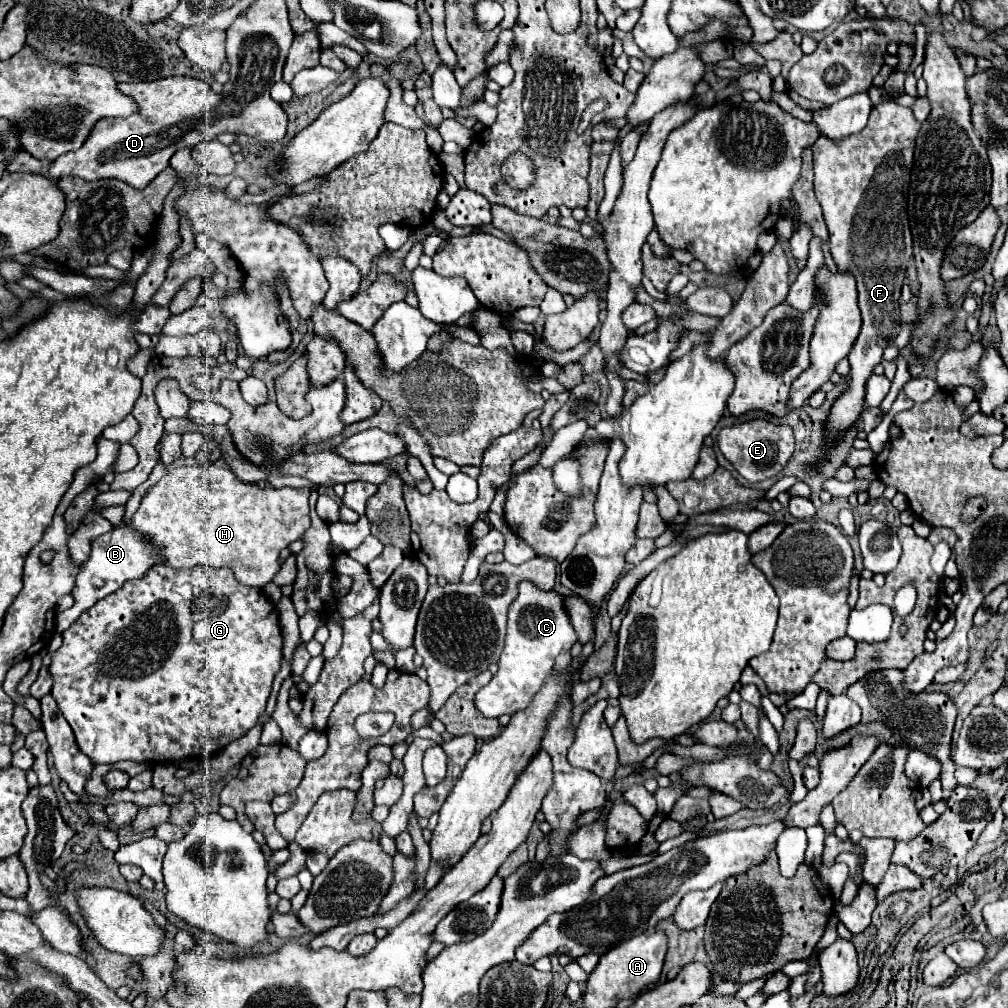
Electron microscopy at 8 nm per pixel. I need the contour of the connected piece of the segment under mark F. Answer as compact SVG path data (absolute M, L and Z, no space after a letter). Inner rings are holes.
M894 100L882 102L872 108L870 120L864 130L846 136L844 140L828 140L828 136L820 136L814 150L814 192L822 206L824 220L830 232L830 252L840 270L850 270L858 282L858 306L862 310L862 330L856 338L848 360L850 360L850 380L848 390L842 392L826 418L826 446L830 448L838 442L846 430L850 430L864 412L864 396L866 382L874 372L874 366L880 364L882 352L886 346L894 342L900 332L900 290L904 284L906 262L912 258L912 236L906 214L906 196L910 184L910 168L914 156L914 140L920 130L920 122L914 118L912 110L896 104Z

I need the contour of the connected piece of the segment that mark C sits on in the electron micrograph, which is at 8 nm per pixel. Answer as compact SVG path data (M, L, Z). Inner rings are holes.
M522 582L518 598L508 610L508 634L506 646L498 660L498 672L490 684L476 694L476 708L486 718L498 718L502 714L512 716L524 710L548 678L554 658L562 650L570 650L576 640L578 636L564 608L564 596L554 590L540 592L532 582Z

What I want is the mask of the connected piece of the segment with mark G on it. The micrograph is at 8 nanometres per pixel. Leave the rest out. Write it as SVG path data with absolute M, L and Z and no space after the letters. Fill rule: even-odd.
M168 564L150 568L142 578L128 580L120 590L100 600L96 606L88 608L80 614L80 618L62 634L62 646L52 654L50 676L54 680L52 696L72 726L76 746L84 756L88 756L94 764L116 764L122 760L148 762L148 764L172 764L184 758L210 758L218 750L226 748L232 740L244 736L252 726L256 726L260 714L266 710L268 696L272 692L272 680L280 670L282 660L282 632L278 622L278 612L274 604L266 598L264 590L250 588L240 584L230 568L210 568L210 566L194 566L194 568L168 568Z

